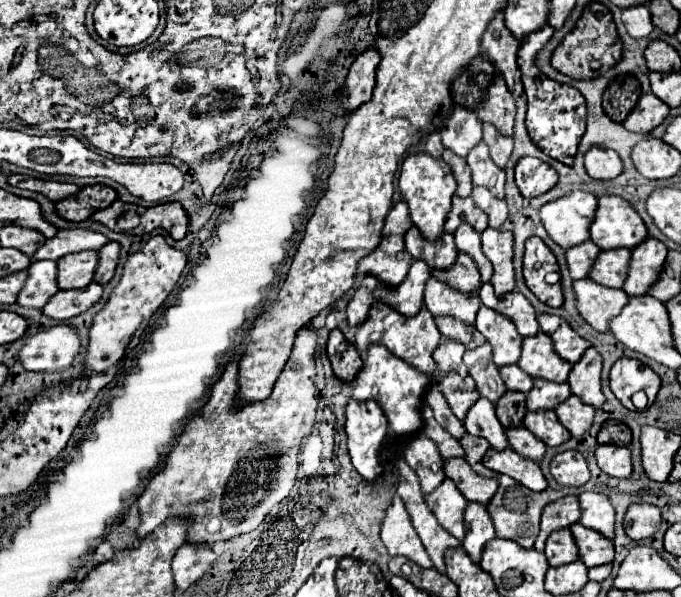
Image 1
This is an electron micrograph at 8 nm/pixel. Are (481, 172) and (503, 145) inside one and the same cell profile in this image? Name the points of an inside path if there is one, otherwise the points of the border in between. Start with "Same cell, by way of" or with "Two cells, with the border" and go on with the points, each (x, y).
Two cells, with the border (482, 141), (484, 141), (484, 143), (488, 146), (489, 154), (492, 158), (492, 161), (498, 167), (501, 167), (503, 170), (505, 170)

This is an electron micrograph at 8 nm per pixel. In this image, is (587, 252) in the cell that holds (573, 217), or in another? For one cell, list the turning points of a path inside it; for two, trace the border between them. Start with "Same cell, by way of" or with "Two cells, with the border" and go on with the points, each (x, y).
Two cells, with the border (565, 250), (571, 249), (572, 247), (576, 247), (576, 245), (581, 245), (582, 243), (585, 243), (586, 241), (590, 240)

